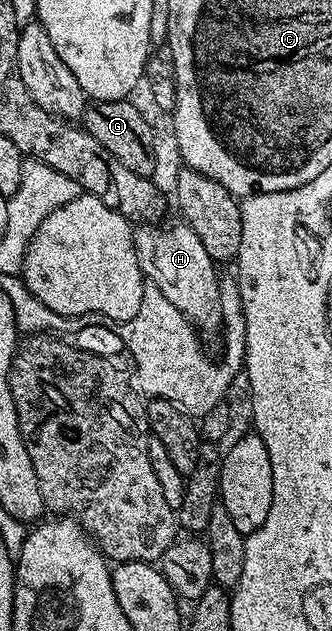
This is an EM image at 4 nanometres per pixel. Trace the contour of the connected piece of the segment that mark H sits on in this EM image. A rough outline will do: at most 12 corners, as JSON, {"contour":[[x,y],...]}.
{"contour":[[145,222],[141,273],[198,333],[222,331],[218,265],[184,222]]}

